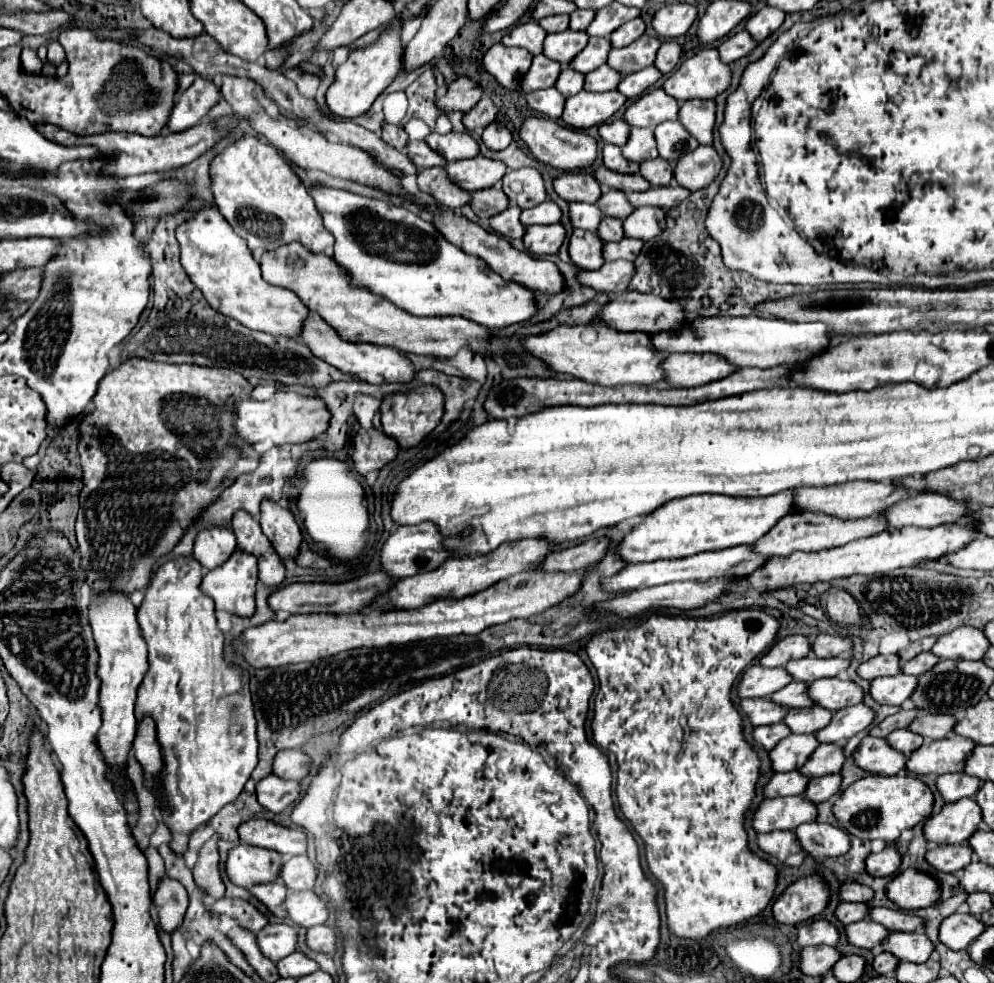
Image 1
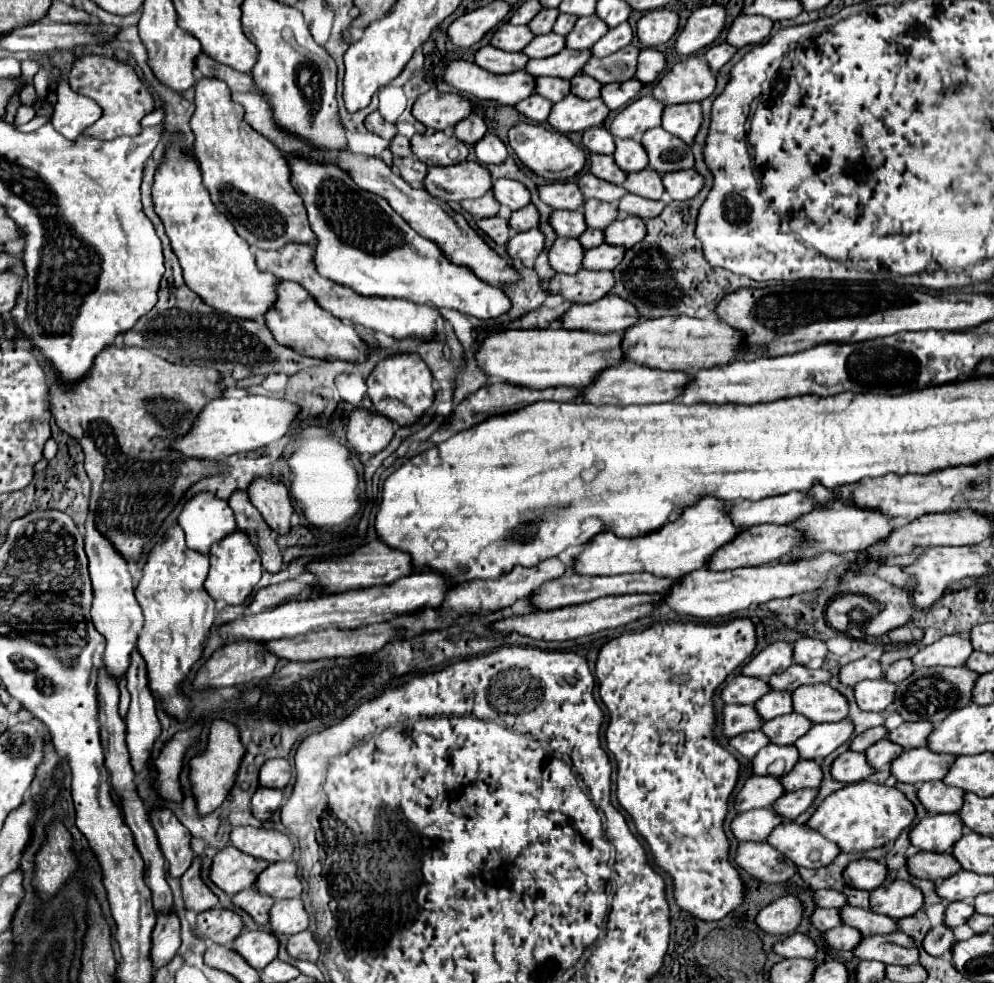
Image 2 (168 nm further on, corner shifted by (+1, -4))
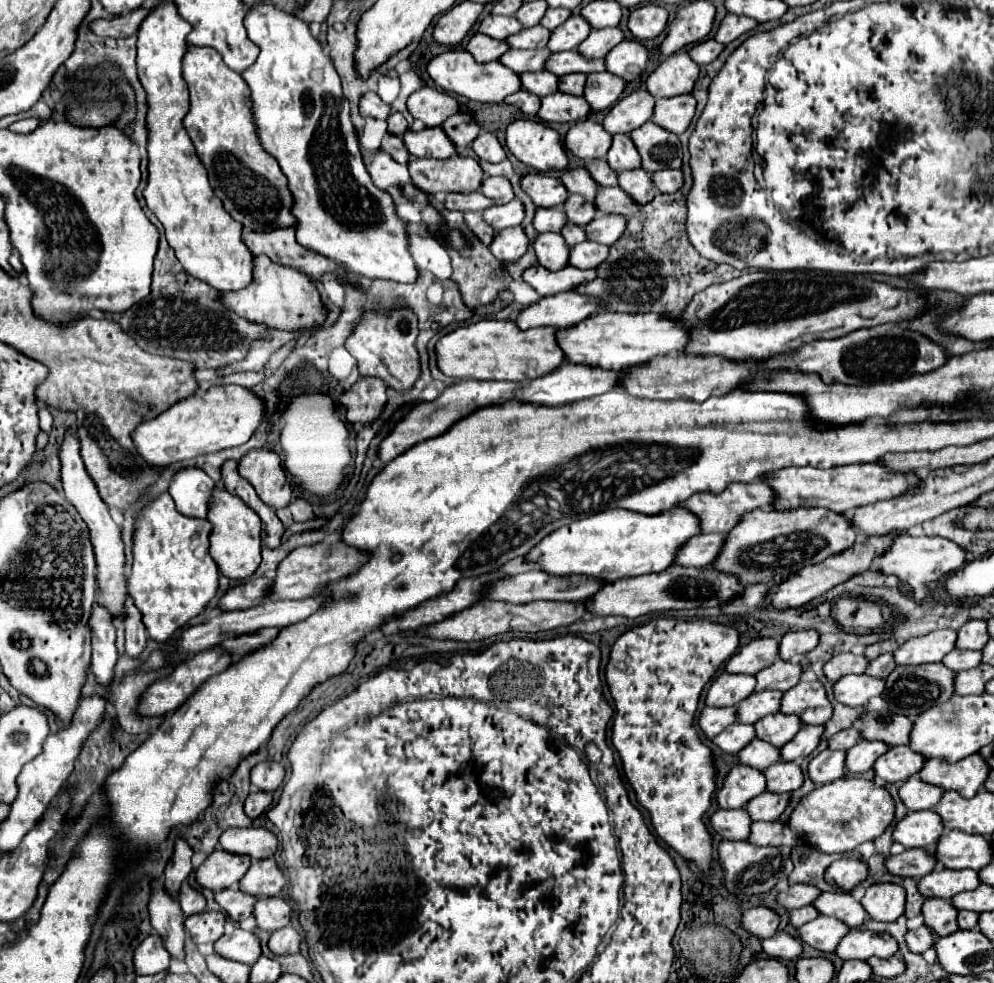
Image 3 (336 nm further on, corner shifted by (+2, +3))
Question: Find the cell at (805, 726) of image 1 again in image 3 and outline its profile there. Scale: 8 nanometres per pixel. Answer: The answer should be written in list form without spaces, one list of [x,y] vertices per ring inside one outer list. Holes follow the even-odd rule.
[[[776,713],[776,715],[768,715],[764,719],[760,719],[756,725],[756,737],[774,745],[774,747],[782,747],[786,745],[800,729],[800,719],[792,717],[792,715],[784,715],[784,713]]]

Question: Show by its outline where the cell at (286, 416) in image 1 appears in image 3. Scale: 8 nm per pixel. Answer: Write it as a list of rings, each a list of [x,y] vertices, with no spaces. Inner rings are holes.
[[[214,385],[174,403],[158,417],[140,423],[132,431],[132,441],[148,467],[162,469],[178,461],[188,461],[198,455],[218,453],[222,449],[246,443],[258,429],[264,411],[264,401],[248,389],[240,385]]]

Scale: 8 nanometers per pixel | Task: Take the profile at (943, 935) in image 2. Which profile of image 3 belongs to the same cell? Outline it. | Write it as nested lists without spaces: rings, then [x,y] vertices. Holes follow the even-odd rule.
[[[926,925],[918,927],[916,931],[906,933],[906,945],[912,953],[924,953],[932,947],[932,929],[926,929]]]

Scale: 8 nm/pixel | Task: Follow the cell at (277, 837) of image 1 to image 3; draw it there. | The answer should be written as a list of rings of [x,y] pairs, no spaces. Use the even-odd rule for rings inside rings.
[[[246,827],[246,829],[228,829],[220,835],[220,847],[228,853],[248,855],[250,859],[268,859],[278,847],[274,833],[266,829]]]

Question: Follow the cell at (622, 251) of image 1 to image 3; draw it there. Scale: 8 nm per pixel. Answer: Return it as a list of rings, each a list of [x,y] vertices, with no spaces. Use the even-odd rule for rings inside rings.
[[[584,241],[570,249],[568,265],[574,265],[578,269],[596,269],[604,261],[606,255],[608,255],[608,247],[604,247],[600,243]]]

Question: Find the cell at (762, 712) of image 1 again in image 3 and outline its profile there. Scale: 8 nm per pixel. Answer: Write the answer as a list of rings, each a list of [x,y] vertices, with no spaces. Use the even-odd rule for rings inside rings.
[[[704,707],[698,717],[698,727],[702,733],[712,739],[716,737],[722,729],[726,729],[730,723],[736,721],[736,709],[734,707]]]

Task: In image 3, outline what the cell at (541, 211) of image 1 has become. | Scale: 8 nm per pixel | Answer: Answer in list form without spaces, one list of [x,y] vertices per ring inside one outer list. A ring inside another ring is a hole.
[[[512,199],[506,205],[492,205],[482,211],[482,219],[496,231],[516,227],[524,219],[524,205],[518,199]]]

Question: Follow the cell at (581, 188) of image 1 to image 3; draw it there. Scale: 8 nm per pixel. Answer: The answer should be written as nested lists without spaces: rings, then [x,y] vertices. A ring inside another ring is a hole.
[[[530,173],[520,179],[522,191],[534,201],[536,207],[560,207],[564,203],[564,197],[568,197],[568,191],[556,177],[544,175],[544,173]]]

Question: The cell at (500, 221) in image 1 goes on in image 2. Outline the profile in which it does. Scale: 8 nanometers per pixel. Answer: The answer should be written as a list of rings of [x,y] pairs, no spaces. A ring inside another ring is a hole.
[[[495,216],[495,218],[483,218],[483,220],[477,220],[477,226],[499,246],[505,246],[511,238],[511,228],[507,224],[505,218],[501,216]]]

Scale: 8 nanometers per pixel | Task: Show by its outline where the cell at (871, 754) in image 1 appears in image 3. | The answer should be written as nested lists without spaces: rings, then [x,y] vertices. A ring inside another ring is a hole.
[[[822,751],[808,763],[808,777],[814,785],[826,785],[844,775],[844,751]]]

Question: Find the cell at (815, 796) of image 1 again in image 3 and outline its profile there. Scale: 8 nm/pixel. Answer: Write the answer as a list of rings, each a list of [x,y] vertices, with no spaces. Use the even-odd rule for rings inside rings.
[[[760,793],[758,797],[750,799],[746,803],[746,813],[750,815],[752,821],[776,821],[780,813],[784,811],[790,795],[772,795],[772,793]]]

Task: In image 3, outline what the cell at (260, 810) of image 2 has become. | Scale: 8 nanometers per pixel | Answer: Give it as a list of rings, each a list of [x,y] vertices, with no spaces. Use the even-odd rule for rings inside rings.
[[[252,791],[244,803],[244,813],[250,819],[256,819],[260,813],[264,813],[272,803],[272,793],[266,791]]]

